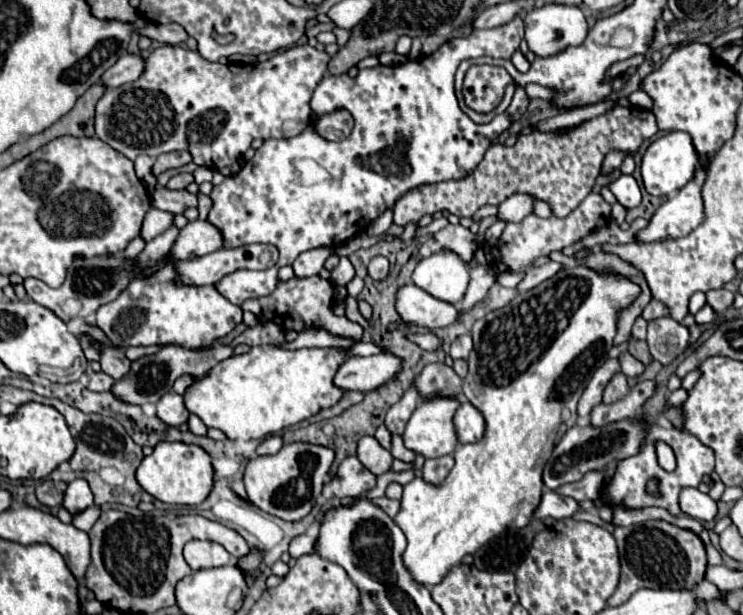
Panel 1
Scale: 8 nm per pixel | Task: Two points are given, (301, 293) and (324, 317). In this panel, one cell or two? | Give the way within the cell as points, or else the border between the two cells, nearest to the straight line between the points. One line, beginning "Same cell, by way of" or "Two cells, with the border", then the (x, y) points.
Same cell, by way of (314, 304)

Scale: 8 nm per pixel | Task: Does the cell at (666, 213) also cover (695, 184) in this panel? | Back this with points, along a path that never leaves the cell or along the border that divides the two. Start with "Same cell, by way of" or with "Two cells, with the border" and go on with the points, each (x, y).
Same cell, by way of (690, 200)

